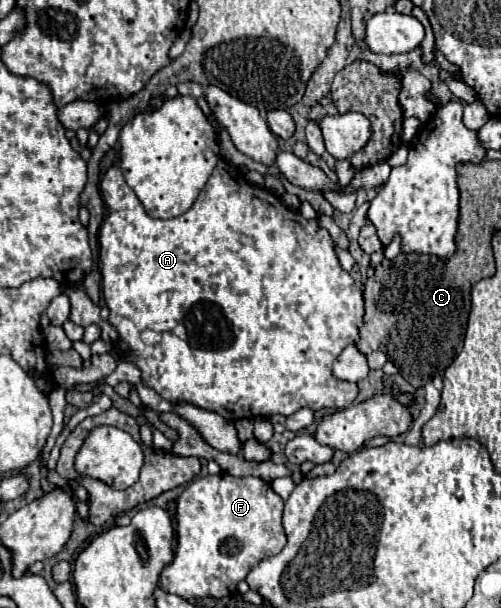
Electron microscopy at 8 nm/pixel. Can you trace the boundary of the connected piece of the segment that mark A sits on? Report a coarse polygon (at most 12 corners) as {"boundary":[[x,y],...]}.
{"boundary":[[225,160],[189,212],[101,180],[117,348],[229,422],[343,410],[363,294]]}

